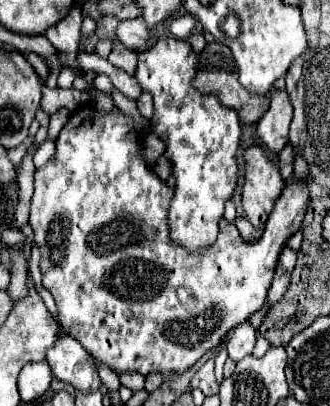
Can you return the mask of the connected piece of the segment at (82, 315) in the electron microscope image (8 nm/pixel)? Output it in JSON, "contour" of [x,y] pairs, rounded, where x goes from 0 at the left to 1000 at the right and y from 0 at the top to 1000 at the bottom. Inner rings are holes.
{"contour":[[[267,251],[212,281],[206,305],[188,315],[188,325],[164,345],[164,355],[170,355],[164,384],[145,394],[145,404],[133,414],[109,419],[109,468],[97,483],[91,557],[103,567],[103,591],[115,596],[115,606],[127,616],[127,640],[121,640],[127,700],[170,739],[182,793],[200,808],[200,823],[242,837],[248,852],[285,877],[291,892],[321,897],[327,906],[339,906],[358,921],[364,916],[424,916],[424,921],[448,926],[455,916],[485,916],[485,921],[564,916],[612,872],[624,872],[636,857],[661,852],[673,842],[673,833],[709,803],[745,793],[776,764],[794,759],[794,749],[806,744],[818,695],[830,685],[842,626],[848,626],[855,606],[867,601],[867,591],[915,557],[915,537],[921,537],[927,512],[939,502],[939,458],[945,458],[939,438],[927,438],[927,443],[891,438],[879,453],[867,453],[867,463],[848,478],[848,493],[830,498],[830,512],[824,512],[812,547],[806,547],[806,567],[782,596],[739,596],[721,562],[703,547],[685,547],[685,537],[679,537],[661,557],[667,562],[661,586],[636,611],[606,611],[600,621],[564,621],[564,611],[539,611],[539,601],[527,601],[527,591],[515,591],[509,512],[515,512],[515,493],[527,483],[527,463],[509,458],[509,448],[485,443],[479,429],[467,424],[467,414],[448,409],[448,399],[436,394],[436,384],[430,384],[436,330],[424,330],[412,320],[412,300],[400,286],[364,276],[358,266],[345,276],[303,276],[279,251]]]}

